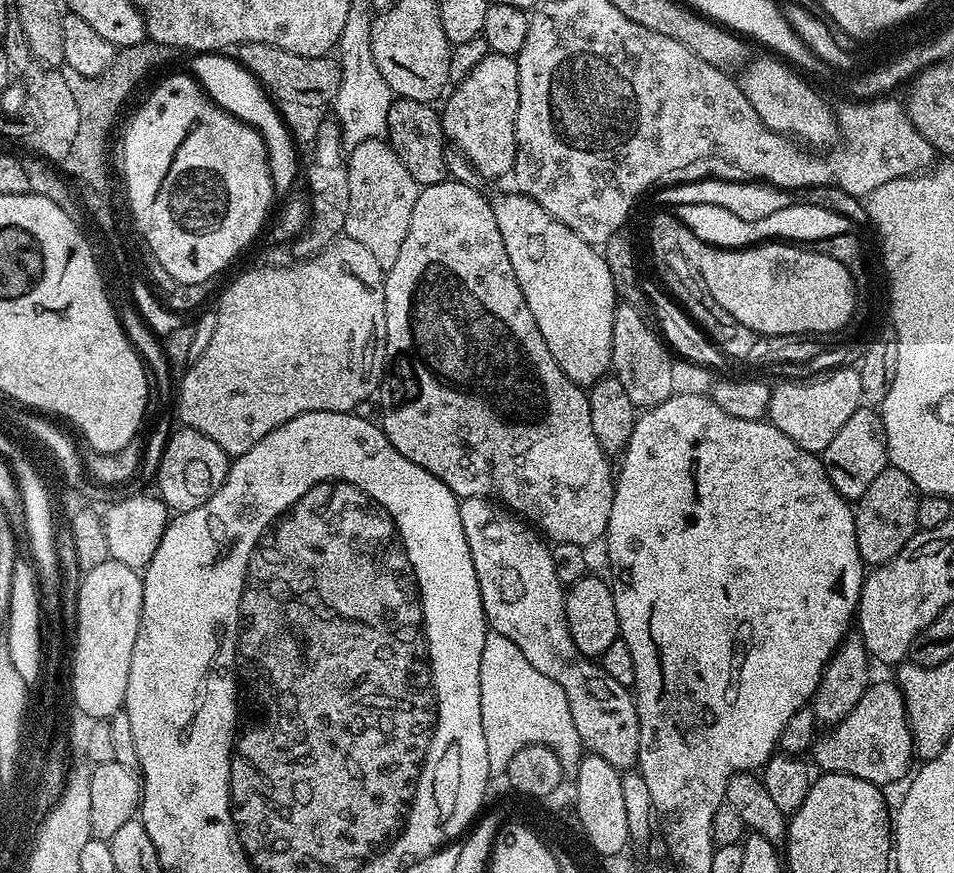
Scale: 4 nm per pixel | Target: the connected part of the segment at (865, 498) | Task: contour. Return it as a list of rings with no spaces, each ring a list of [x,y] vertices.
[[[887,467],[870,482],[866,494],[862,494],[860,500],[855,501],[856,537],[858,538],[858,550],[865,565],[879,566],[890,562],[910,542],[912,535],[917,532],[916,515],[918,514],[918,502],[921,493],[902,474],[902,470]]]

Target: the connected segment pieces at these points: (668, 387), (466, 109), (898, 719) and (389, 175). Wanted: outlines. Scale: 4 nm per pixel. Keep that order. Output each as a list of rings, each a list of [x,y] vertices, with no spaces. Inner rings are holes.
[[[627,302],[617,303],[614,318],[614,334],[612,335],[612,366],[611,371],[622,382],[630,402],[637,410],[653,408],[674,394],[676,372],[672,369],[673,353],[658,335],[640,317],[641,309]]]
[[[489,52],[465,80],[447,93],[443,104],[440,121],[444,123],[444,135],[469,160],[478,176],[484,180],[507,177],[516,161],[516,115],[520,105],[516,57]]]
[[[869,683],[862,698],[858,698],[858,706],[825,732],[828,733],[825,736],[823,733],[810,749],[811,759],[821,773],[845,772],[871,784],[885,786],[913,771],[912,731],[908,725],[904,695],[895,683]]]
[[[384,138],[351,145],[346,163],[350,210],[346,214],[343,235],[354,242],[362,242],[362,246],[366,246],[366,250],[378,258],[378,266],[386,270],[394,266],[398,250],[402,250],[402,242],[406,242],[410,214],[414,214],[414,202],[418,202],[421,185],[410,178],[410,170],[402,166],[402,158],[394,154],[392,145]]]

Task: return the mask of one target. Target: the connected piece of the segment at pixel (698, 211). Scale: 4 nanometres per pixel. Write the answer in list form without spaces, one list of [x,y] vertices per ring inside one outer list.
[[[703,202],[691,206],[678,206],[674,213],[701,245],[711,246],[716,250],[739,250],[765,242],[795,242],[803,246],[806,243],[818,242],[819,239],[846,235],[854,228],[845,216],[834,214],[834,210],[805,204],[786,206],[786,210],[778,210],[767,218],[758,218],[758,222],[746,222],[735,214],[730,214],[730,210],[722,210],[722,206],[710,206]]]

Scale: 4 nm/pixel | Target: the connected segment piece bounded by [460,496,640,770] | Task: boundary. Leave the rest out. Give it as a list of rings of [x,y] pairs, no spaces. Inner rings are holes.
[[[483,496],[461,499],[460,513],[462,530],[466,530],[466,546],[470,546],[470,558],[474,558],[474,574],[478,578],[489,629],[502,634],[502,638],[510,638],[534,670],[546,674],[546,678],[562,686],[566,702],[570,702],[570,714],[574,714],[580,743],[591,755],[606,758],[606,762],[618,770],[631,769],[636,764],[640,749],[640,719],[636,713],[636,701],[629,688],[622,686],[622,682],[614,682],[614,678],[610,678],[610,674],[606,674],[595,659],[583,656],[574,646],[574,638],[564,617],[566,588],[558,582],[558,574],[554,574],[551,547],[521,517]]]

